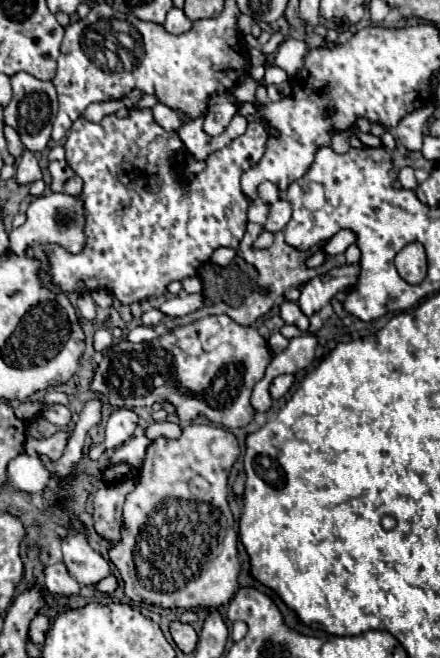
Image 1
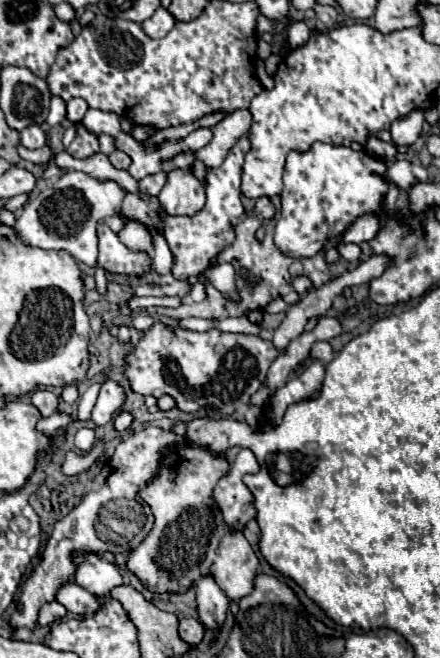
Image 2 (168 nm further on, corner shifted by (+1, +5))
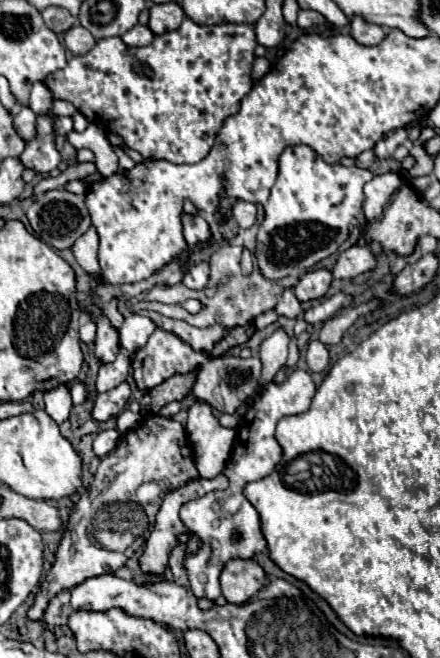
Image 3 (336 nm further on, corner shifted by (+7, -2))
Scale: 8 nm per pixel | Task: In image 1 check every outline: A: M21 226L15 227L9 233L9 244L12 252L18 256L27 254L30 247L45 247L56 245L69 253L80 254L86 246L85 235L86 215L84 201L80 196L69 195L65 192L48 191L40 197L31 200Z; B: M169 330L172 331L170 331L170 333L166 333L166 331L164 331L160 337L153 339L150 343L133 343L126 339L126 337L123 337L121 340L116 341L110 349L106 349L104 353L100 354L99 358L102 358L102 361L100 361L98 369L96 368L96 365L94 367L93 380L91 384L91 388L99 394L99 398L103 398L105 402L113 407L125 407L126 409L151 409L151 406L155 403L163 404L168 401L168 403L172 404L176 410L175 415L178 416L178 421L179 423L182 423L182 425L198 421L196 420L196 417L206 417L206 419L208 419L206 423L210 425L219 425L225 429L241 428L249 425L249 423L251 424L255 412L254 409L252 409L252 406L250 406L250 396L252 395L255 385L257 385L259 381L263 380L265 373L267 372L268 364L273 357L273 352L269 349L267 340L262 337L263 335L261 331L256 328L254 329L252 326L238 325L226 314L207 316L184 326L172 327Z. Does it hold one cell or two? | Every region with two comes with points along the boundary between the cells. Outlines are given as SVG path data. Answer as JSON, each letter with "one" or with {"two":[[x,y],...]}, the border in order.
{"A":"one","B":"one"}

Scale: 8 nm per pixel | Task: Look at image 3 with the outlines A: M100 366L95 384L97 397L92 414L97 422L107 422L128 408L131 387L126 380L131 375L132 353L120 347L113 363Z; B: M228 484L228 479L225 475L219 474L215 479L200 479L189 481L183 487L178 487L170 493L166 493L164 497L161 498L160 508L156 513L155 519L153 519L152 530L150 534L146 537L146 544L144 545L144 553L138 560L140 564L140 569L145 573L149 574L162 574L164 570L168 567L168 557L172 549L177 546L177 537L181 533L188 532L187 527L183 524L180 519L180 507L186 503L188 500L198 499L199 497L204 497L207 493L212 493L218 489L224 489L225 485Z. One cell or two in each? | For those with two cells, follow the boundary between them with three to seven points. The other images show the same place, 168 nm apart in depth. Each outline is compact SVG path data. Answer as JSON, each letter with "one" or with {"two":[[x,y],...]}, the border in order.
{"A":{"two":[[125,382],[121,382],[97,394]]},"B":"one"}

